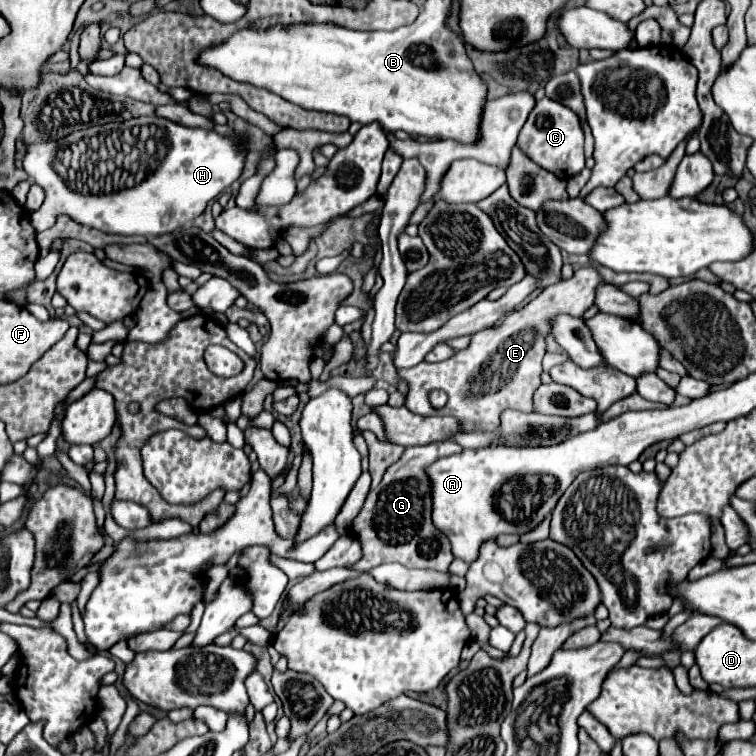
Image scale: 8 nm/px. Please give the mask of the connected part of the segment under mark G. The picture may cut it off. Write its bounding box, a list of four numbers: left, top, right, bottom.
[350,442,462,572]

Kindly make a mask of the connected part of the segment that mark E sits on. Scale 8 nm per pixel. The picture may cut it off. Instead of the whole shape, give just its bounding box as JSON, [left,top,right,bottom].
[398,266,604,430]

